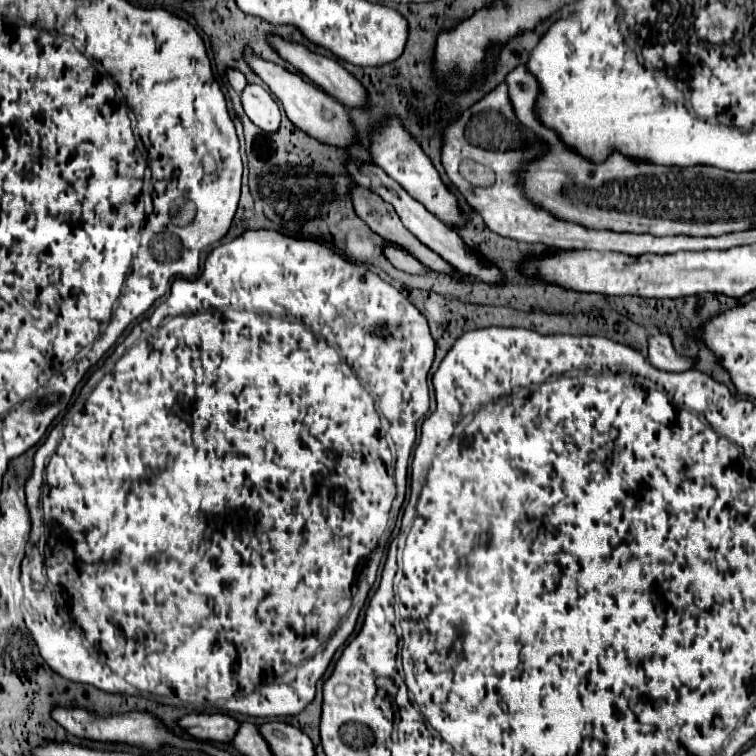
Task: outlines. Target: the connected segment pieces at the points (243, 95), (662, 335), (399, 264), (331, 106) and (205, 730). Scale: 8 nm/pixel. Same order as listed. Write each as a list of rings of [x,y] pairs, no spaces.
[[[248,84],[240,92],[240,100],[246,116],[266,132],[274,132],[280,126],[280,110],[268,90],[258,84]]]
[[[658,332],[658,336],[648,336],[648,360],[652,366],[668,372],[684,372],[686,358],[674,352],[672,336],[668,332]]]
[[[386,244],[386,246],[382,246],[382,252],[396,268],[410,272],[410,274],[424,274],[424,266],[410,252],[406,252],[402,246]]]
[[[244,48],[244,60],[252,68],[252,72],[256,72],[262,78],[262,82],[270,88],[270,92],[282,102],[288,118],[298,128],[302,128],[304,132],[308,132],[314,138],[320,138],[322,142],[332,142],[336,146],[346,146],[354,140],[356,134],[348,122],[348,116],[346,116],[344,108],[332,96],[328,96],[326,92],[322,92],[316,86],[312,86],[310,82],[306,82],[302,76],[292,74],[292,72],[284,70],[282,66],[276,66],[274,62],[256,58],[256,54],[252,54],[252,50],[248,50],[248,48]]]
[[[190,714],[178,720],[180,730],[196,740],[230,742],[238,730],[238,722],[228,714]]]

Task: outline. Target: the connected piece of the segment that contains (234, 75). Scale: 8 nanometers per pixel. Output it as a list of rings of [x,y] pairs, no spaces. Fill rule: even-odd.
[[[226,70],[226,78],[228,78],[228,82],[232,84],[232,88],[234,88],[236,92],[240,92],[240,90],[244,88],[244,84],[246,84],[244,74],[240,74],[238,70]]]

